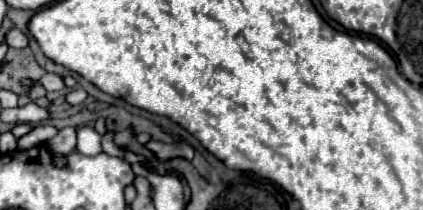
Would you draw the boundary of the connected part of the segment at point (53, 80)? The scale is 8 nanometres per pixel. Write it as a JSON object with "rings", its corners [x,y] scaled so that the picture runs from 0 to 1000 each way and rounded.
{"rings":[[[106,352],[92,390],[106,410],[106,429],[111,429],[111,438],[116,438],[116,429],[144,429],[144,419],[154,419],[149,371],[144,371],[144,362],[135,362],[135,352]]]}

